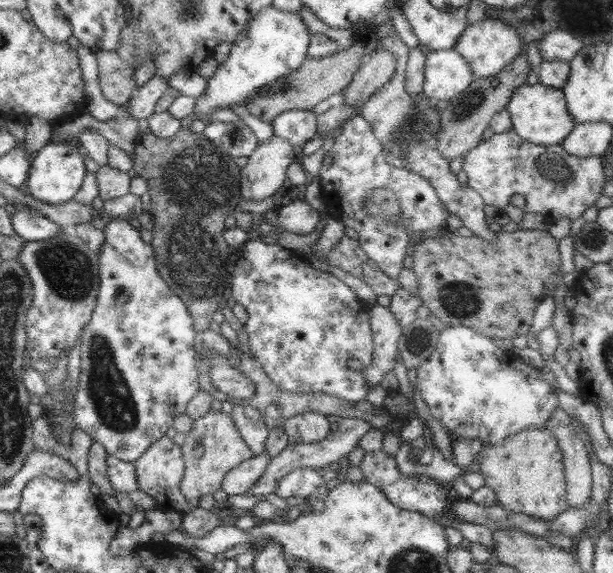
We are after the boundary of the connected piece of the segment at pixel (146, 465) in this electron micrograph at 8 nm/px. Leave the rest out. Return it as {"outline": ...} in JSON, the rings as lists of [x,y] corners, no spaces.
{"outline":[[[162,436],[156,440],[140,455],[134,465],[138,488],[154,499],[155,509],[160,509],[160,511],[177,510],[182,515],[194,509],[179,493],[180,482],[184,477],[185,463],[180,445],[170,437]]]}

